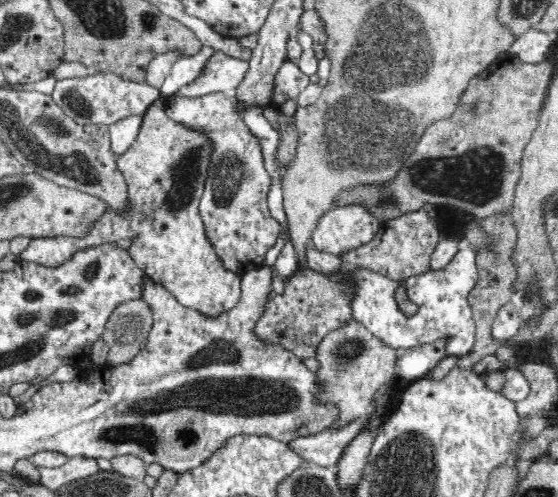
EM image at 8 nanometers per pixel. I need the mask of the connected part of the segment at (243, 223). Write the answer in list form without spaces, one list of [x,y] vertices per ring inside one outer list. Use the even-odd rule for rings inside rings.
[[[229,93],[199,97],[174,95],[165,101],[163,110],[168,118],[197,135],[204,135],[212,151],[199,211],[216,256],[223,261],[224,268],[232,269],[240,276],[264,267],[264,256],[280,234],[280,223],[272,217],[267,203],[271,177],[264,168],[262,138],[248,129]]]

